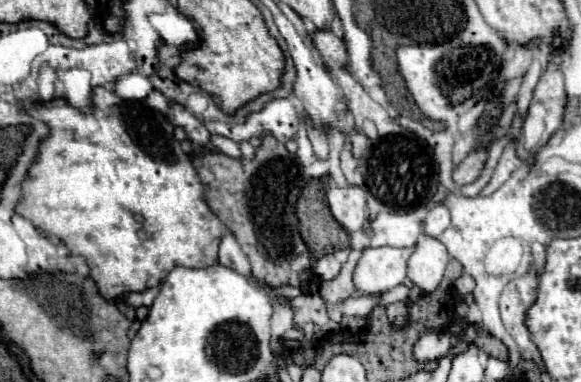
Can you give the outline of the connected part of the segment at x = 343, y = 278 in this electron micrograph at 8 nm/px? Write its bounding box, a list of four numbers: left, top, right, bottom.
[318,251,360,303]

